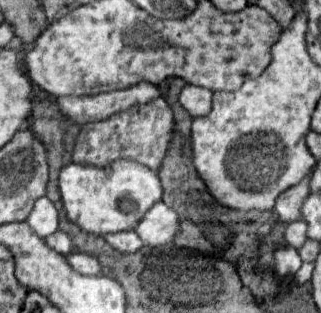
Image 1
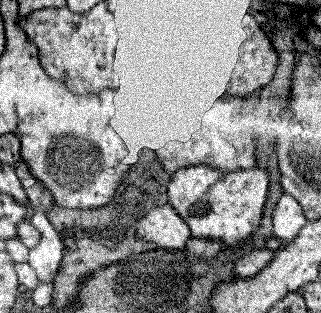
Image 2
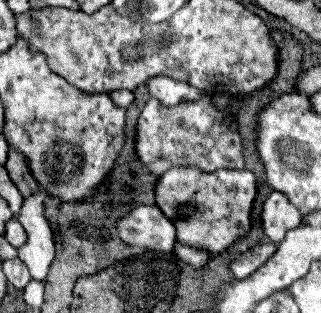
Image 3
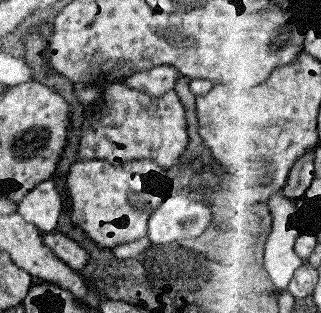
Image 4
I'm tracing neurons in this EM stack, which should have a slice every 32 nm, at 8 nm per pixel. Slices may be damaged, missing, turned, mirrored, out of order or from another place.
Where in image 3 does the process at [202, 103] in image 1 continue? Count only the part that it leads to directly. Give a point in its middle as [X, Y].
[124, 99]

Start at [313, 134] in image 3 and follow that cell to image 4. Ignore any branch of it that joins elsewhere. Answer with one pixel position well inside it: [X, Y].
[26, 127]

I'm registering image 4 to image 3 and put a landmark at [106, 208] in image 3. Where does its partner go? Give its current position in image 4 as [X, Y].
[217, 199]

